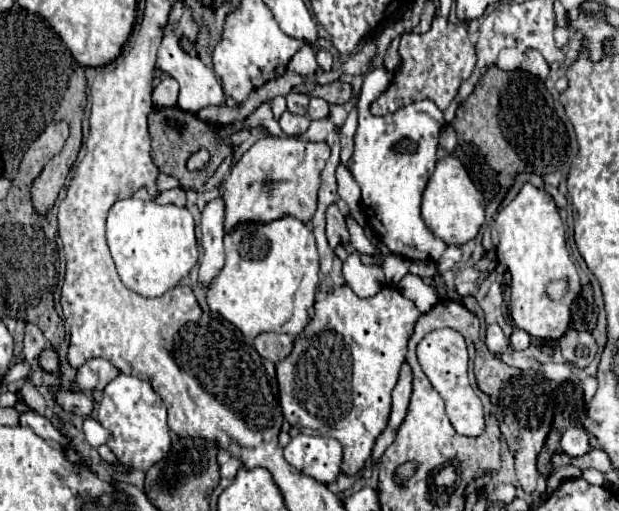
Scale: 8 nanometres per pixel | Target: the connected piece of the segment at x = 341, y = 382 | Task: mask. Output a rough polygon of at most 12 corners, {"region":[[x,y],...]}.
{"region":[[347,285],[277,363],[291,427],[369,459],[419,309]]}

